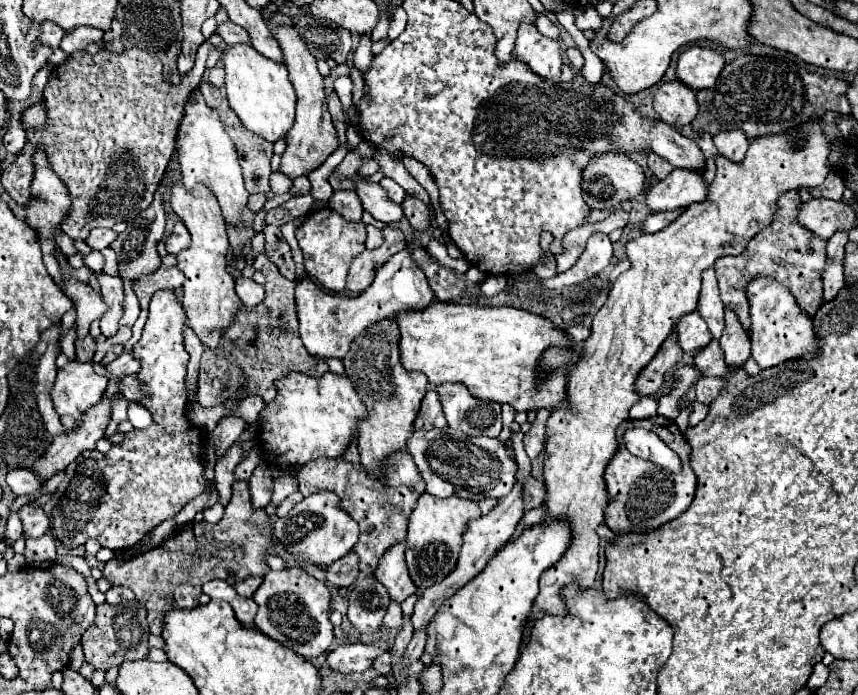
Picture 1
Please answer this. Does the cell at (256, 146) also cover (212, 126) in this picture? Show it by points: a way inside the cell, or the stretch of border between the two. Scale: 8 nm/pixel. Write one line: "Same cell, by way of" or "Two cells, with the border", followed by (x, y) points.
Two cells, with the border (200, 86), (207, 104), (212, 109), (217, 109), (226, 133), (232, 138), (236, 146), (244, 185), (249, 194)

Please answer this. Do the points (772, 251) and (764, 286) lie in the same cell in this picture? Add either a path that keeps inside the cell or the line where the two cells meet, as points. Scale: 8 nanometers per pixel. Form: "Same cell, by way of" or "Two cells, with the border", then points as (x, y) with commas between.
Two cells, with the border (751, 324), (749, 299), (746, 297), (746, 289), (748, 283), (760, 275), (769, 275), (781, 281), (792, 292), (799, 306)

